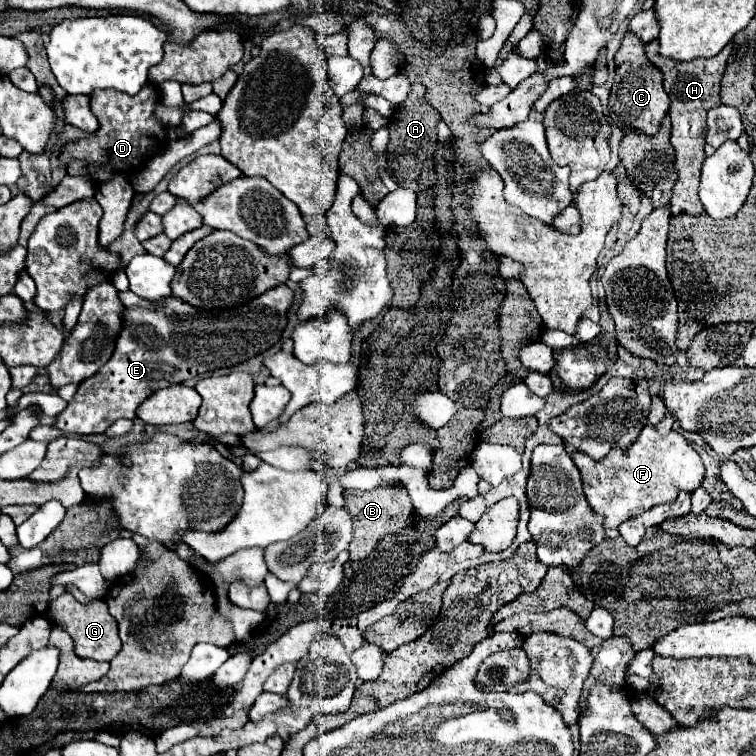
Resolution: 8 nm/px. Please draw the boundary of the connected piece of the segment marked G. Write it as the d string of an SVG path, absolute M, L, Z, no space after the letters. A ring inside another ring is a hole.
M68 591L56 597L44 617L52 623L62 627L74 641L74 653L80 659L94 659L94 661L110 661L118 649L120 649L120 637L118 637L118 625L114 617L108 613L108 605L102 599L96 599L88 605L78 603Z

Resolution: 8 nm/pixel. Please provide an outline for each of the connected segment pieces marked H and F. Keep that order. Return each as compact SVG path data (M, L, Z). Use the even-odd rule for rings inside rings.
M650 41L646 45L646 57L648 61L658 67L664 75L664 89L670 97L670 111L668 117L672 121L672 135L670 145L676 151L676 183L672 187L672 199L670 205L680 207L682 211L690 215L700 215L704 211L700 199L698 199L698 183L700 183L700 169L706 159L704 153L704 131L706 131L706 111L720 105L720 81L726 69L726 59L730 55L730 45L718 53L718 57L712 59L698 59L690 63L682 61L666 61L666 57L658 57L658 41Z
M652 425L642 429L634 445L626 449L612 447L600 461L594 461L584 453L572 453L572 461L580 469L584 495L592 511L604 515L606 529L616 529L622 521L636 517L654 505L674 501L680 491L692 493L702 485L706 471L700 455L680 433L672 431L662 437Z

